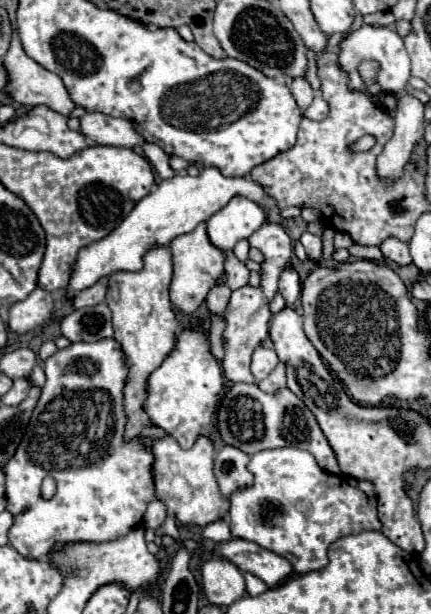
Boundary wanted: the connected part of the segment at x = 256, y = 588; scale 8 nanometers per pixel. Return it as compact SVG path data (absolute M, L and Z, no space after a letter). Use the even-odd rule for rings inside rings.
M245 572L243 576L245 576L247 592L249 592L251 596L259 596L259 594L263 594L265 590L269 590L269 586L265 586L265 582L263 582L263 580L259 580L257 576L253 576L251 572Z

